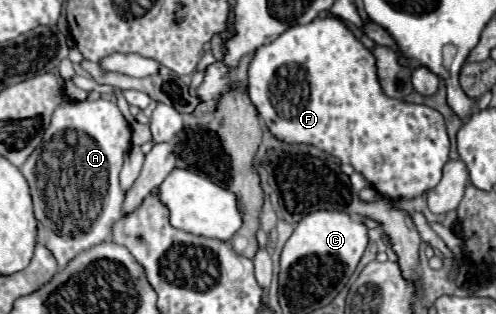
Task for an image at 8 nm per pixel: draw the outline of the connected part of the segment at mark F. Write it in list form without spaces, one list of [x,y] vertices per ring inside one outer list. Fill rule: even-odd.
[[[317,17],[307,25],[295,25],[289,27],[283,35],[279,35],[279,39],[275,39],[269,45],[263,45],[255,51],[255,107],[261,115],[261,119],[267,123],[269,131],[287,141],[287,143],[307,143],[307,145],[315,145],[321,151],[327,151],[329,155],[341,159],[343,163],[351,163],[355,167],[355,171],[363,173],[367,177],[367,181],[381,193],[387,195],[389,199],[411,199],[417,197],[421,193],[427,193],[429,189],[433,189],[439,181],[441,181],[441,169],[449,159],[449,137],[445,131],[445,121],[443,115],[431,107],[425,105],[411,105],[399,99],[391,99],[383,93],[379,77],[377,77],[377,63],[375,63],[375,55],[345,27],[345,23],[339,17]]]

